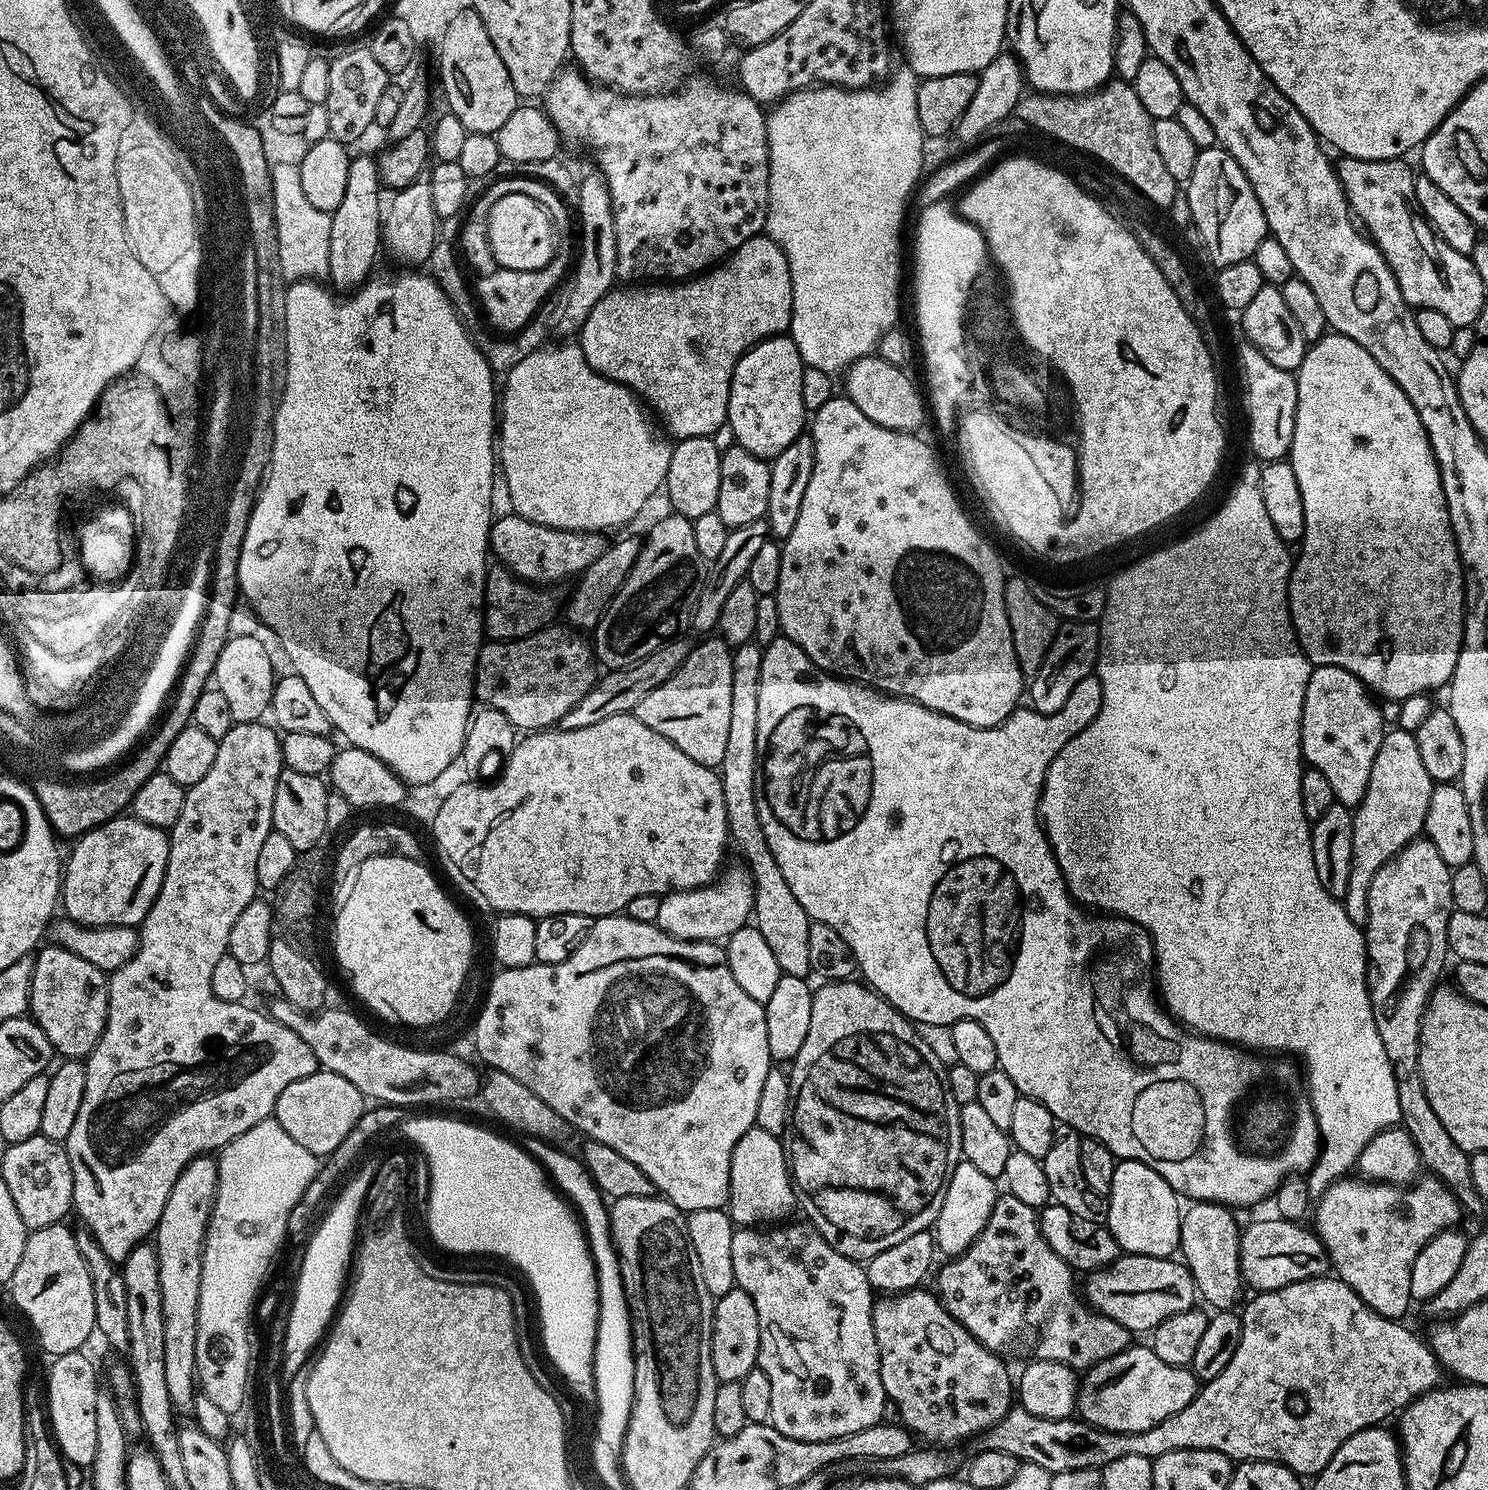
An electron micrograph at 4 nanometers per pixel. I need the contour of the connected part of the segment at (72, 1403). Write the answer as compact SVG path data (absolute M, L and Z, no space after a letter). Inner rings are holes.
M83 1351L67 1352L55 1357L46 1377L46 1416L50 1421L50 1432L69 1465L94 1462L94 1450L98 1438L98 1425L94 1422L96 1405L96 1368L84 1357Z

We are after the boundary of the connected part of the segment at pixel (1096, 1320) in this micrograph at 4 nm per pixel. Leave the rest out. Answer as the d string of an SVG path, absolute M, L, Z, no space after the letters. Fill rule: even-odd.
M1007 1194L997 1195L996 1201L994 1202L994 1210L990 1214L990 1218L986 1222L982 1234L978 1234L976 1241L973 1242L963 1254L951 1257L951 1259L944 1263L948 1264L941 1266L940 1273L938 1273L939 1268L935 1273L935 1276L937 1276L934 1288L939 1295L941 1302L944 1303L945 1310L947 1310L947 1312L950 1313L975 1340L982 1346L990 1349L991 1352L997 1354L1003 1353L1003 1348L1010 1347L1011 1344L1019 1338L1020 1331L1022 1331L1023 1328L1032 1327L1036 1328L1037 1334L1040 1335L1036 1340L1036 1352L1034 1352L1035 1359L1049 1360L1050 1362L1062 1362L1077 1370L1087 1370L1106 1358L1114 1358L1114 1354L1122 1354L1122 1350L1126 1350L1133 1343L1133 1333L1129 1332L1127 1328L1122 1327L1118 1322L1114 1322L1110 1317L1104 1316L1102 1313L1093 1310L1085 1303L1081 1293L1078 1291L1078 1280L1076 1284L1074 1269L1051 1249L1051 1246L1046 1242L1046 1238L1040 1233L1040 1217L1037 1209L1026 1206L1026 1202L1018 1202L1018 1198L1014 1198Z

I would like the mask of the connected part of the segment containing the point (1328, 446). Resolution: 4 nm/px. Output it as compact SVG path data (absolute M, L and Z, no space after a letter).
M1335 334L1321 336L1319 340L1309 347L1307 354L1302 358L1302 366L1296 369L1294 375L1298 386L1298 410L1294 418L1294 438L1292 439L1290 463L1295 476L1298 477L1298 490L1302 490L1302 506L1306 506L1306 530L1304 531L1304 539L1298 548L1300 557L1298 555L1295 557L1292 575L1288 578L1288 610L1292 614L1292 628L1296 631L1296 640L1300 643L1301 650L1308 655L1308 660L1313 666L1325 664L1326 666L1345 668L1347 672L1357 676L1364 683L1365 688L1371 690L1377 697L1403 698L1435 693L1435 688L1442 687L1441 689L1443 689L1451 681L1454 674L1454 666L1458 666L1458 654L1464 641L1464 610L1466 601L1464 598L1464 569L1460 567L1460 551L1456 548L1456 539L1452 533L1446 498L1442 490L1442 478L1432 453L1432 447L1426 438L1426 430L1422 426L1422 418L1418 418L1418 410L1414 410L1414 406L1410 406L1410 398L1406 398L1406 394L1402 394L1402 390L1394 382L1394 378L1390 378L1390 374L1386 374L1386 370L1382 370L1382 366L1378 366L1378 362L1374 362L1374 358L1370 354L1366 354L1366 350L1362 350L1362 346L1358 346L1358 342L1354 342L1345 336L1337 336Z

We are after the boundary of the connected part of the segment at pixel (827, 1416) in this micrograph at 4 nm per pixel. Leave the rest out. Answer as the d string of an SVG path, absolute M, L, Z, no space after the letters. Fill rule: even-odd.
M792 1222L779 1226L740 1226L733 1231L730 1242L736 1287L754 1298L758 1310L758 1367L770 1378L770 1423L787 1438L802 1442L842 1438L883 1421L886 1397L872 1325L874 1289L867 1271L857 1261L838 1254L818 1229L807 1222L788 1223Z

